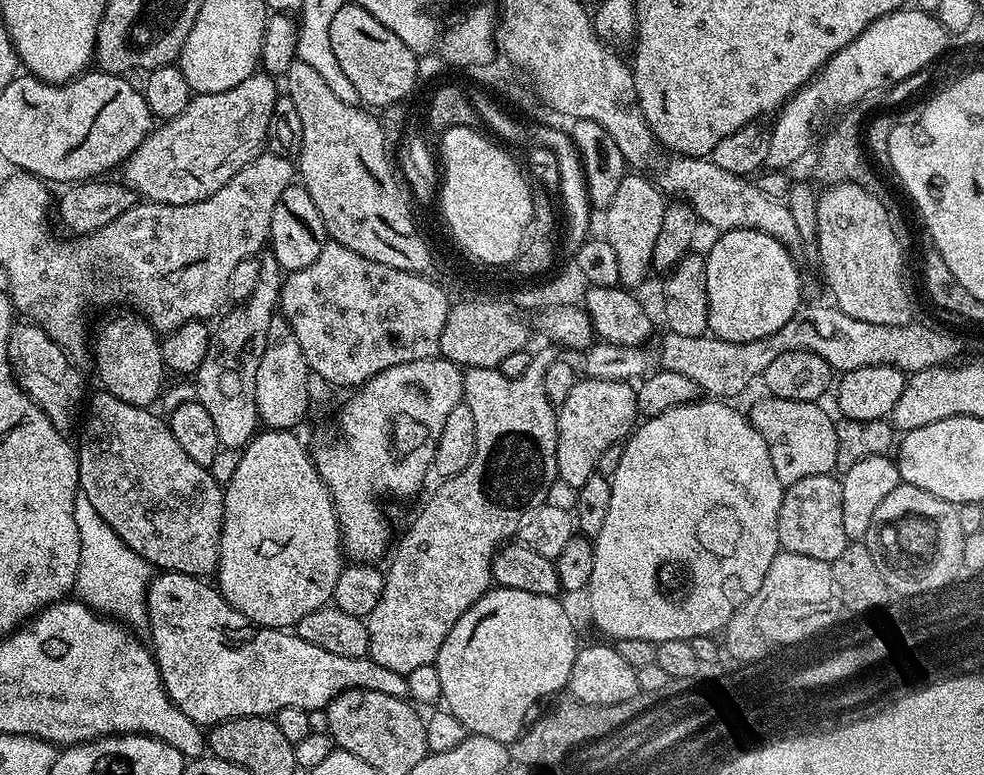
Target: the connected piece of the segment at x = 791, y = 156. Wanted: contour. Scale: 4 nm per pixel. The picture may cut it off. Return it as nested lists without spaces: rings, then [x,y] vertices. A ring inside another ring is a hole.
[[[901,6],[895,12],[878,18],[858,38],[831,56],[819,72],[792,95],[779,112],[775,113],[776,125],[770,128],[770,150],[766,150],[766,165],[772,170],[788,170],[808,151],[813,151],[818,140],[816,128],[825,127],[828,113],[851,109],[871,92],[887,89],[902,82],[915,72],[925,71],[948,48],[950,33],[940,25],[930,12],[921,12],[915,6]]]

